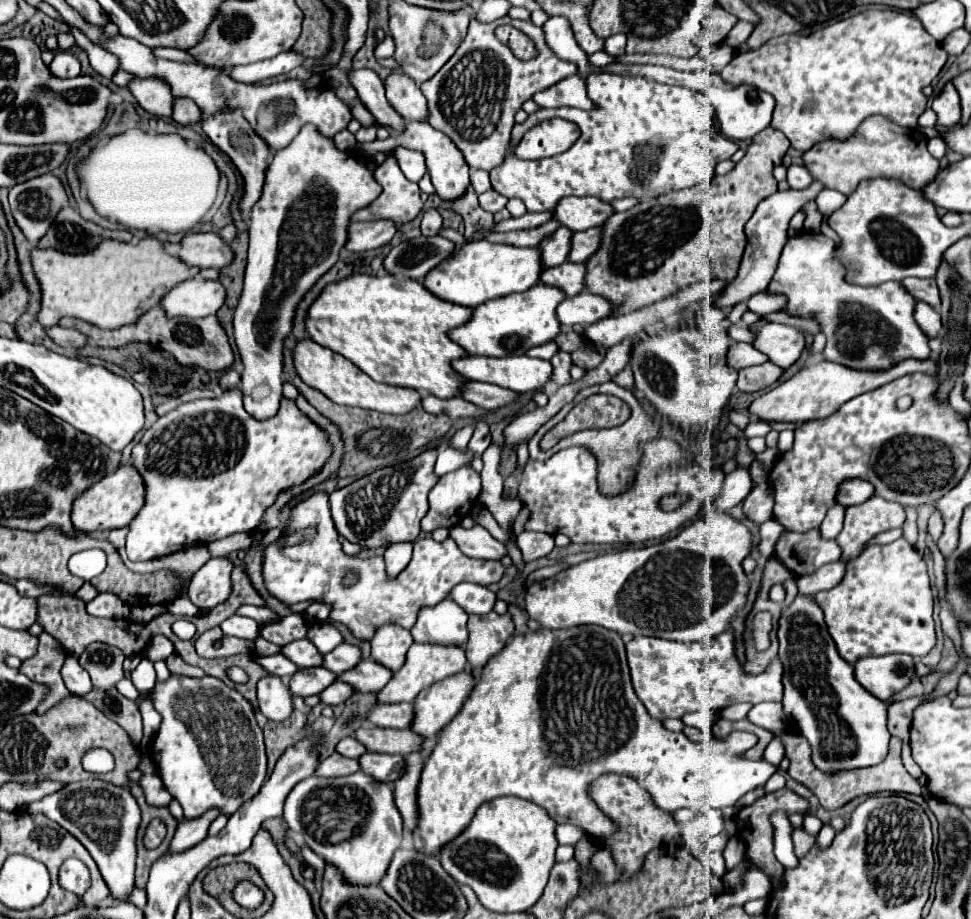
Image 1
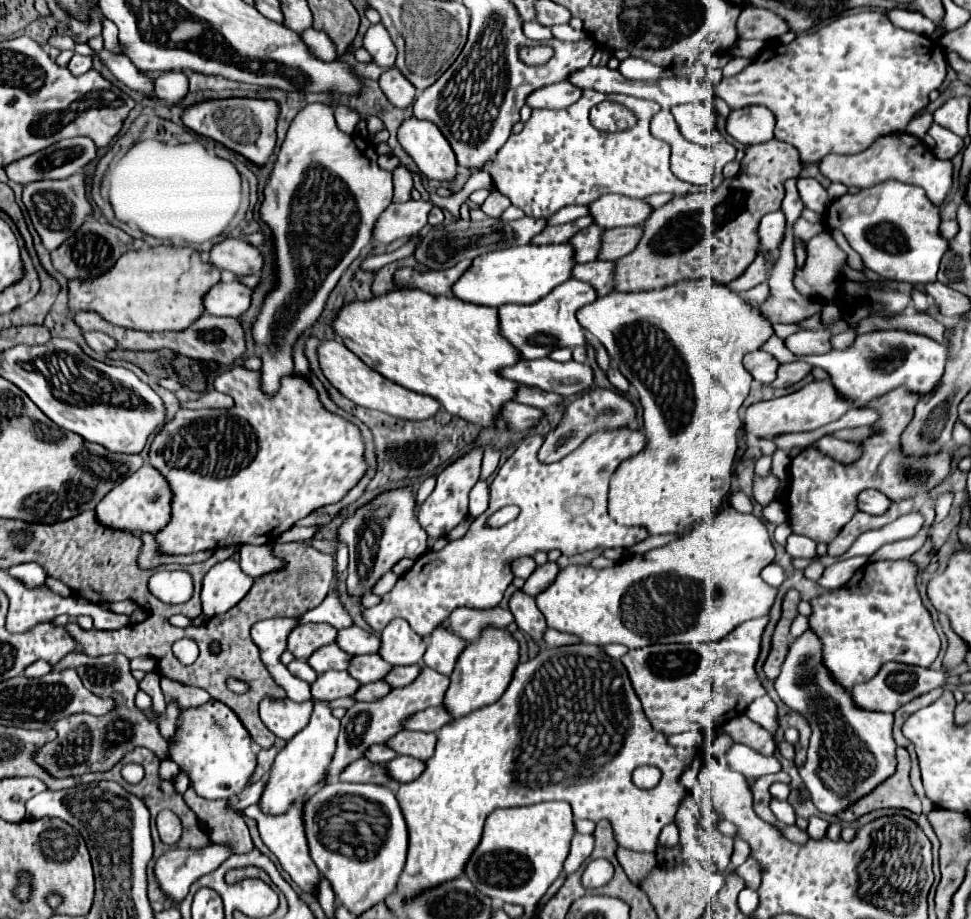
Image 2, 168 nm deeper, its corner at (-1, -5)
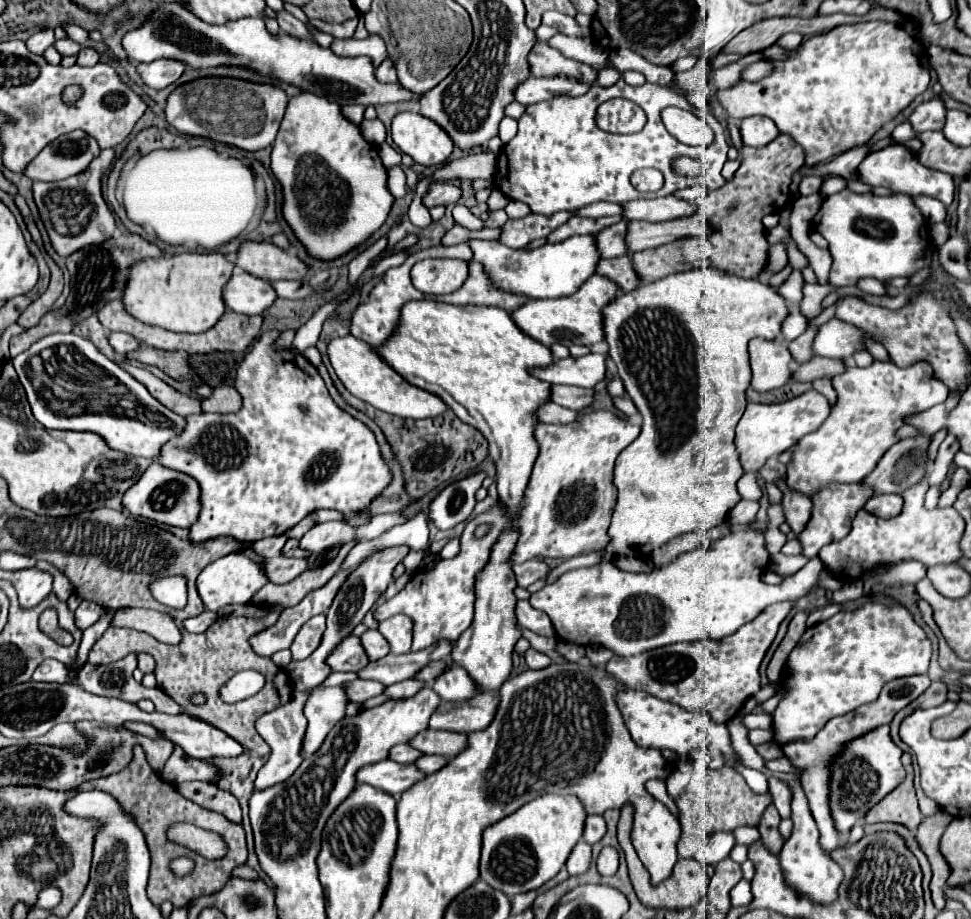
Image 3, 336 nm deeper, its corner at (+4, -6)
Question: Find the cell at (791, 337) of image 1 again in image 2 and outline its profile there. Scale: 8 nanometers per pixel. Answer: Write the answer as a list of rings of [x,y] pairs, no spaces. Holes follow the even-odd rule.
[[[800,330],[784,340],[786,348],[794,356],[810,356],[810,354],[826,354],[830,352],[830,332],[828,330],[816,330],[816,332],[806,332]]]

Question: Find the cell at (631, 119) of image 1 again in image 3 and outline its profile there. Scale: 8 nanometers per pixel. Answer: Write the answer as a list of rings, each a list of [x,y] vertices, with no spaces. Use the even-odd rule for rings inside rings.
[[[619,79],[613,87],[593,85],[581,97],[559,95],[549,101],[525,107],[525,113],[519,119],[517,135],[501,149],[497,157],[495,183],[509,199],[527,203],[533,213],[553,215],[557,211],[575,211],[598,201],[627,203],[643,197],[649,199],[651,193],[639,193],[629,181],[631,173],[639,167],[655,167],[665,177],[665,185],[655,191],[653,197],[665,197],[695,183],[701,183],[707,189],[717,189],[725,183],[721,169],[727,161],[727,149],[729,145],[725,141],[721,123],[711,113],[699,111],[689,105],[671,87],[659,87],[651,83],[631,87],[623,79]],[[613,97],[629,99],[647,113],[647,125],[637,135],[613,135],[601,131],[599,127],[593,127],[597,107]],[[669,105],[693,111],[699,119],[707,121],[709,127],[715,131],[715,141],[707,147],[691,147],[679,143],[673,135],[669,135],[661,121],[661,109]],[[677,157],[691,157],[699,163],[705,163],[709,165],[709,173],[703,173],[701,177],[677,177],[677,173],[673,171],[673,161]]]

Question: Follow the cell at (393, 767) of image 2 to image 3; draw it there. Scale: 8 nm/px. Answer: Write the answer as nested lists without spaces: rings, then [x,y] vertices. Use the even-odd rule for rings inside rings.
[[[423,755],[417,761],[417,767],[425,773],[433,773],[433,771],[439,771],[441,767],[445,767],[447,763],[449,763],[449,759],[443,757],[443,755]]]

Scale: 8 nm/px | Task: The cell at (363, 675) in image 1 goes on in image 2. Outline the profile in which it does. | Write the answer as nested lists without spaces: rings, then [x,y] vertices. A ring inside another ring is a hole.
[[[414,664],[414,666],[394,666],[390,670],[390,674],[386,674],[384,682],[388,682],[392,688],[406,686],[406,684],[410,684],[418,676],[418,672],[420,672],[418,664]]]

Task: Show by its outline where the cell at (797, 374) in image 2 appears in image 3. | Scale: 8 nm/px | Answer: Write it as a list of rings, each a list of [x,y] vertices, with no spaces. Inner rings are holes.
[[[815,357],[803,365],[799,365],[793,373],[797,381],[815,381],[819,377],[831,379],[833,375],[839,375],[845,371],[845,361],[843,359],[825,359],[825,357]]]

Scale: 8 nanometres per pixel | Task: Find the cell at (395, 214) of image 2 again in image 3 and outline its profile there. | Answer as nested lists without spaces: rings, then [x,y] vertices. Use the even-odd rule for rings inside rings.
[[[437,181],[431,185],[429,193],[425,195],[423,203],[427,207],[433,207],[433,205],[453,205],[461,199],[461,187],[453,185],[453,183],[445,183],[445,181]]]

